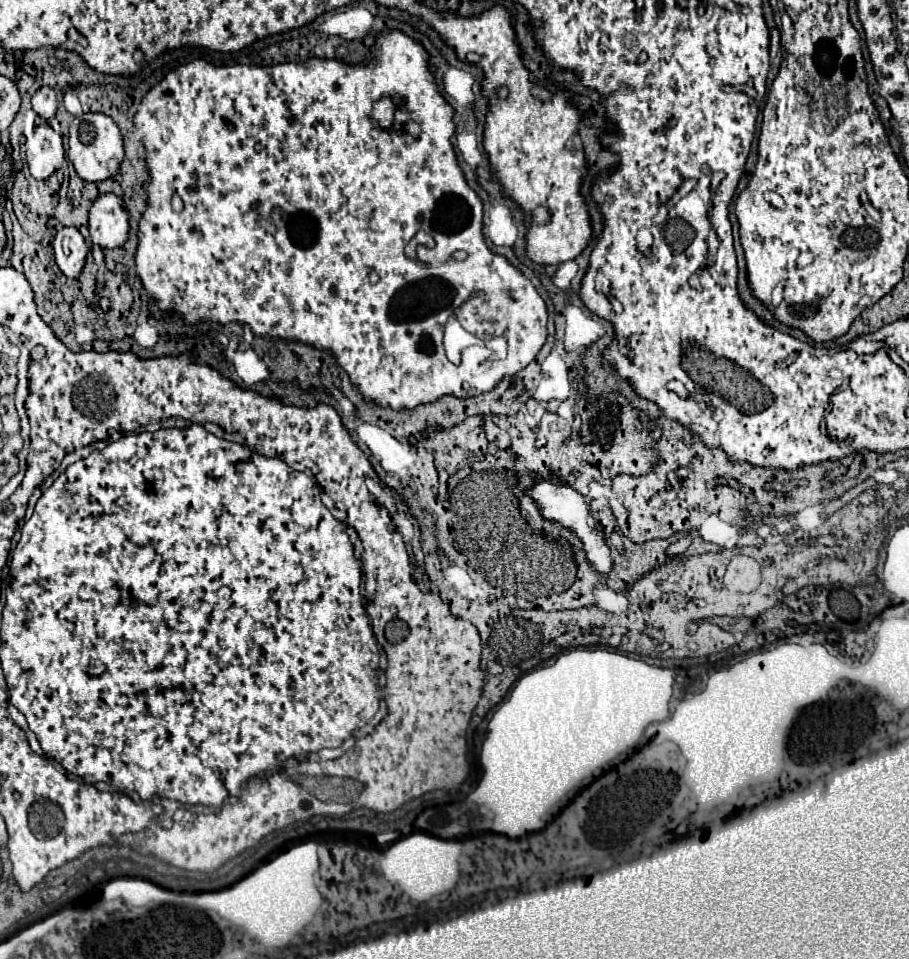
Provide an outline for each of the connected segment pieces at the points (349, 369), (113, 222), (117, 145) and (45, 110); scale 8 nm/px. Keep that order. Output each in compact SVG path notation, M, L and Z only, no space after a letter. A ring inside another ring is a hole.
M384 29L382 33L378 33L370 49L370 59L366 63L344 63L338 59L312 57L300 63L280 63L272 67L258 67L258 65L218 67L204 59L194 59L186 65L168 71L164 79L158 81L142 97L134 113L134 127L138 129L142 143L146 147L146 165L150 173L150 183L146 189L146 211L142 213L138 225L136 275L140 277L142 287L150 297L148 311L152 313L152 317L162 319L164 315L170 313L172 319L176 319L182 325L198 325L204 319L214 321L218 325L240 323L250 327L256 337L284 339L284 341L304 343L320 351L330 351L336 357L336 363L348 373L350 381L358 387L364 401L390 409L416 409L418 405L438 401L438 397L444 395L462 399L464 389L468 390L469 387L478 393L492 391L504 377L514 377L518 371L522 371L546 343L548 309L544 299L540 297L532 281L526 279L524 273L516 269L504 255L494 253L484 239L482 233L484 203L476 195L476 191L470 189L464 171L458 165L458 153L452 143L452 137L456 133L454 107L438 91L436 67L430 61L430 53L424 49L420 41L408 37L400 29ZM382 95L398 95L400 99L404 99L404 103L400 103L394 111L394 123L390 125L390 129L384 129L376 121L366 119L366 111L372 111L374 101ZM412 121L420 123L419 138L413 138L400 129ZM174 195L178 195L184 201L182 211L174 211L172 207ZM418 231L430 233L436 241L436 247L428 249L424 245L418 245L418 259L408 259L404 249ZM454 251L466 251L468 257L464 261L456 261L452 259ZM472 291L486 291L480 295L498 297L506 307L508 327L502 337L492 337L506 341L506 357L490 359L492 355L490 349L473 345L462 350L460 365L452 365L446 359L442 345L444 323L448 321L450 313L454 313L456 307L460 307L464 301L470 299Z
M104 193L94 199L88 227L92 243L104 249L122 247L128 239L128 213L122 199L114 193Z
M84 113L74 117L70 123L70 141L68 141L68 159L72 161L78 177L84 181L104 181L118 173L118 167L124 159L122 135L112 117L104 113Z
M40 87L32 97L32 109L44 119L54 117L56 103L58 103L58 97L56 97L56 91L52 87Z

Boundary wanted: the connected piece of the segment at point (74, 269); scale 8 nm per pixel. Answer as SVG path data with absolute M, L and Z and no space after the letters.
M64 227L54 237L56 265L66 277L78 277L88 255L88 245L76 227Z

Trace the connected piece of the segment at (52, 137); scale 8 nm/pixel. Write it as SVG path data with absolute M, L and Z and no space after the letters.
M48 123L38 125L26 141L26 161L34 179L48 179L64 163L64 145L60 133Z

